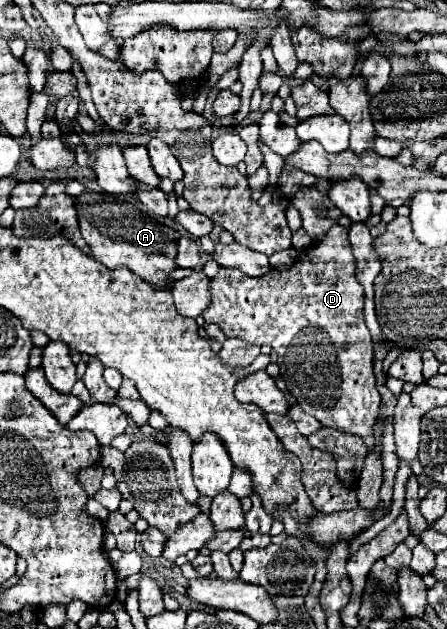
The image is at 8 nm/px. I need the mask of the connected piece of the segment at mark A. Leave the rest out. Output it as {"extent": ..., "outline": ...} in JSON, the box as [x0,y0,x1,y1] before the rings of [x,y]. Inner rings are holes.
{"extent":[77,190,177,288],"outline":[[[85,190],[81,196],[77,196],[77,218],[79,218],[81,234],[87,240],[89,248],[91,248],[91,256],[97,262],[101,262],[107,268],[125,266],[133,274],[137,274],[143,280],[147,280],[149,284],[153,284],[157,288],[167,288],[167,278],[169,278],[169,272],[175,270],[175,262],[173,260],[177,256],[177,242],[173,240],[175,238],[175,230],[171,226],[167,226],[165,222],[161,222],[155,214],[145,212],[143,204],[139,200],[133,202],[133,200],[109,196],[105,192]]]}

